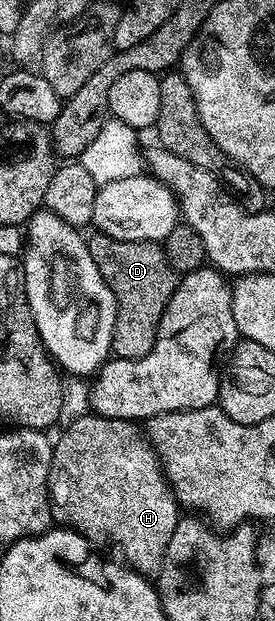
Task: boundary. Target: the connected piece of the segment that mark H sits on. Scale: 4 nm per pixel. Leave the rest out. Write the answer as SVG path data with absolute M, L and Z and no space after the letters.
M86 415L77 417L60 434L59 441L54 441L51 450L47 495L51 498L52 521L81 533L92 545L112 544L140 576L154 577L163 561L165 546L169 546L169 538L173 538L173 530L177 530L177 522L181 519L181 505L163 472L163 461L138 423Z

